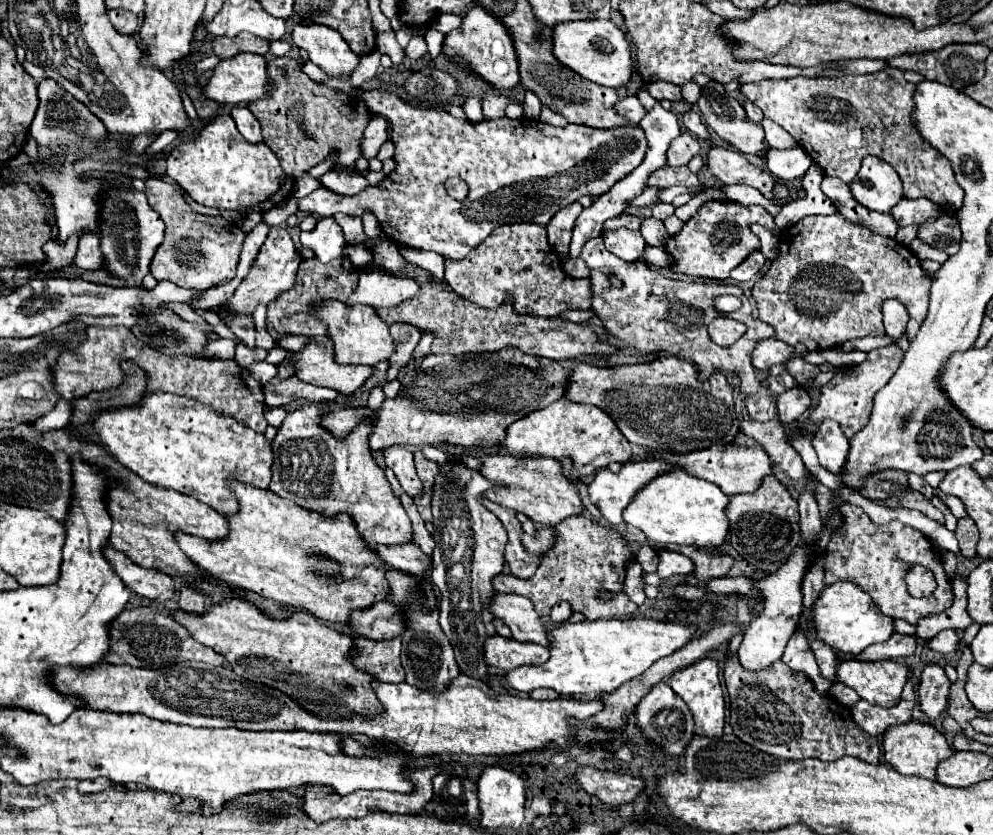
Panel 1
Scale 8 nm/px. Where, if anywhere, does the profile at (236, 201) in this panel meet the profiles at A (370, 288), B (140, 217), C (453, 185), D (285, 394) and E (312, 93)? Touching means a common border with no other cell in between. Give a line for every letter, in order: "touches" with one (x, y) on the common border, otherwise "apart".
A: apart
B: apart
C: apart
D: apart
E: touches (277, 159)

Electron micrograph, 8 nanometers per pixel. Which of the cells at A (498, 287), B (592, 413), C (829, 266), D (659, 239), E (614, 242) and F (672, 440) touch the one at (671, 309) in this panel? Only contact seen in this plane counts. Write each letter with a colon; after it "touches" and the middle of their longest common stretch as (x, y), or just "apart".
A: touches (591, 291)
B: apart
C: touches (767, 323)
D: apart
E: touches (618, 256)
F: touches (693, 364)

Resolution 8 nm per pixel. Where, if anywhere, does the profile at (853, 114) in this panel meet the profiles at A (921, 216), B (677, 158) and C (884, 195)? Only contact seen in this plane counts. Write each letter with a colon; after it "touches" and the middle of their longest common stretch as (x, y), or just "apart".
A: touches (928, 199)
B: apart
C: touches (887, 164)

